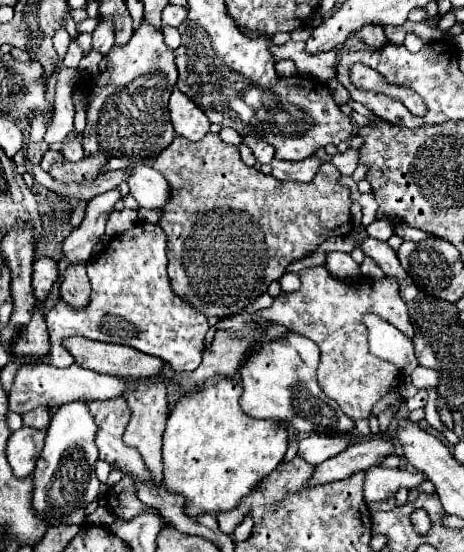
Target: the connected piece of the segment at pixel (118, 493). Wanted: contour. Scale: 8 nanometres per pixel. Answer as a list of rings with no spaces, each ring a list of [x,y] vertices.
[[[125,474],[121,478],[121,482],[113,488],[107,490],[105,500],[109,504],[109,510],[123,520],[131,520],[137,514],[149,514],[149,512],[159,512],[157,508],[151,508],[147,504],[143,504],[137,498],[137,482],[133,476]]]

